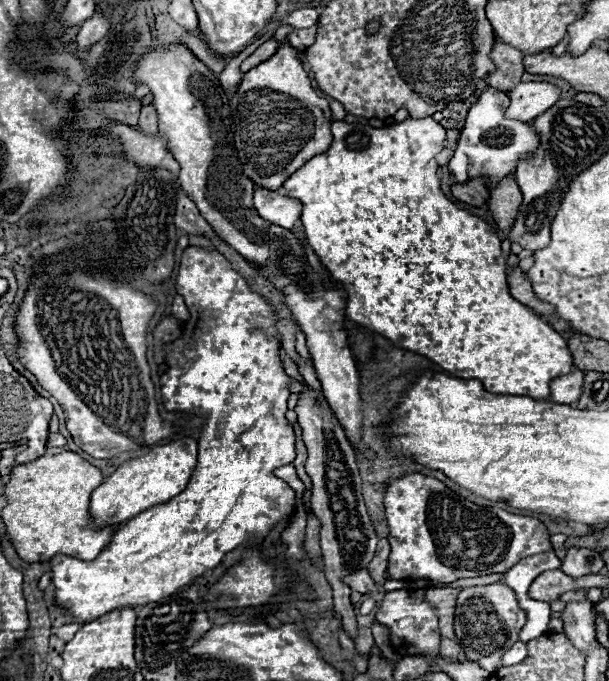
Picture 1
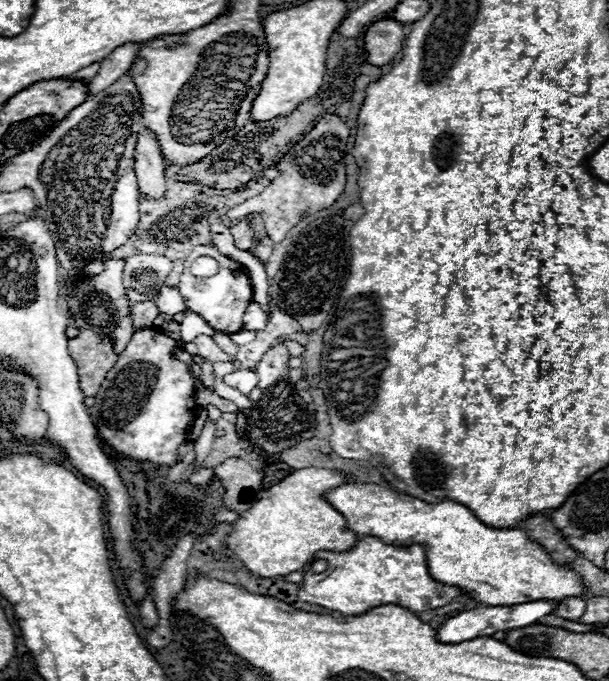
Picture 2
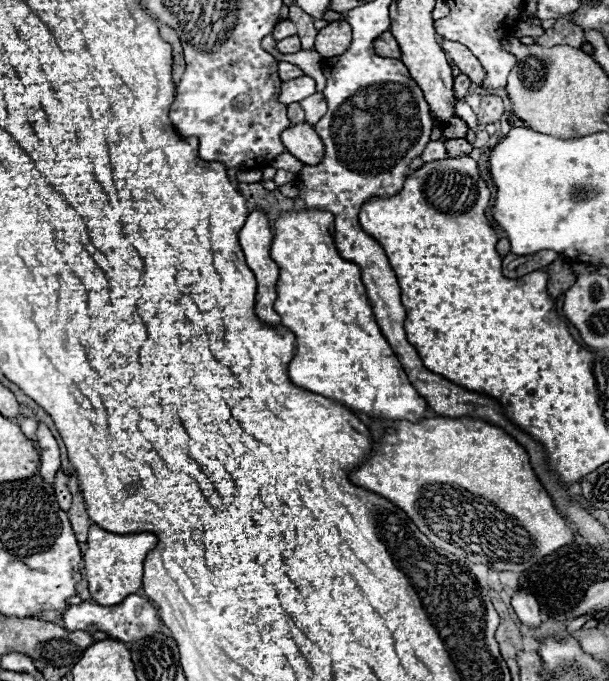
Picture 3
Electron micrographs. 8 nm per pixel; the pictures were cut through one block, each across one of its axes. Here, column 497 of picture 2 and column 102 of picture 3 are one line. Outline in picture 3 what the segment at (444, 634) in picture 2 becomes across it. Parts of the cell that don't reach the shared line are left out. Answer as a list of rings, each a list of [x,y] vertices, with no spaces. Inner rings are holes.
[[[130,594],[126,600],[122,600],[116,606],[98,606],[98,604],[92,604],[92,602],[82,602],[78,606],[70,606],[62,616],[64,616],[64,628],[68,632],[102,630],[110,638],[120,640],[120,642],[138,642],[142,638],[154,636],[154,634],[160,632],[160,624],[162,624],[158,614],[156,614],[156,608],[146,598],[142,598],[138,594]]]

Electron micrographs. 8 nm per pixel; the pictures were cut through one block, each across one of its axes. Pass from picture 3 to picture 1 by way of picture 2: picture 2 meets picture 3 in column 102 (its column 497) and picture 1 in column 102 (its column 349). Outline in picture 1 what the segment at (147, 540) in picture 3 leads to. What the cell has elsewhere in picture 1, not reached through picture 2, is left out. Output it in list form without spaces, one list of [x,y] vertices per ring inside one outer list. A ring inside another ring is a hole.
[[[178,438],[164,446],[154,448],[146,456],[120,464],[118,470],[92,492],[90,514],[96,526],[112,526],[126,522],[136,514],[144,512],[146,508],[168,502],[174,496],[178,496],[186,488],[196,468],[196,454],[198,454],[198,444],[194,438]]]

